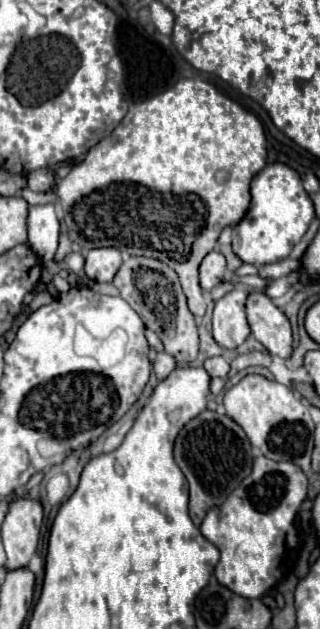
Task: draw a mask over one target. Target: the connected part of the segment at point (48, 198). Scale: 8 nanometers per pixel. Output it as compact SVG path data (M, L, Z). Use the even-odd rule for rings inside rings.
M23 189L21 191L21 197L29 203L29 205L43 205L43 203L55 203L55 195L51 195L51 189L45 191L45 193L33 193L31 189Z

